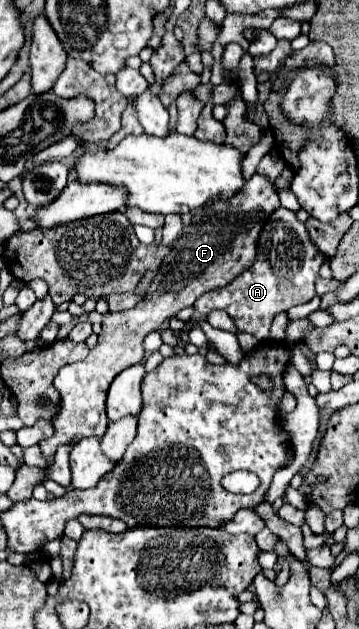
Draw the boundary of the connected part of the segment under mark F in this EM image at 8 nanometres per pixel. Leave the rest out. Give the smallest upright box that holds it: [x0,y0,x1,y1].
[39,173,279,463]

